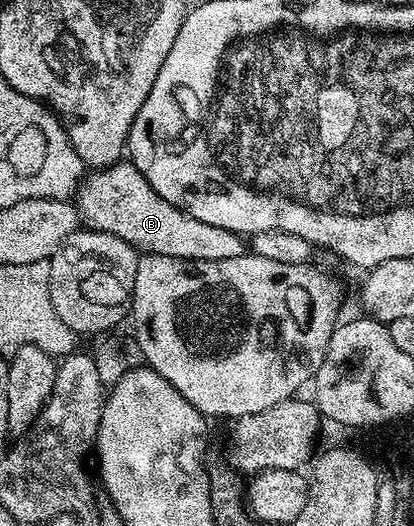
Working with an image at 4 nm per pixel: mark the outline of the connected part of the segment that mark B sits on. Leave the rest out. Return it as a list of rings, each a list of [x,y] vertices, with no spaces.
[[[119,161],[111,167],[91,170],[76,192],[76,206],[81,222],[89,230],[112,233],[128,241],[128,245],[132,245],[139,253],[195,261],[228,261],[228,257],[240,257],[248,251],[247,240],[237,231],[220,229],[220,225],[208,225],[208,221],[196,221],[196,217],[182,211],[175,203],[164,201],[164,197],[160,197],[160,193],[156,193],[156,189],[144,181],[144,173],[140,173],[140,169],[136,169],[129,161]]]

